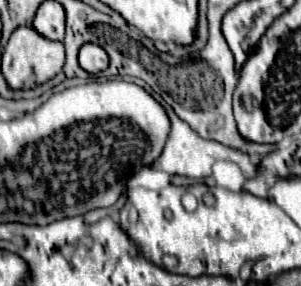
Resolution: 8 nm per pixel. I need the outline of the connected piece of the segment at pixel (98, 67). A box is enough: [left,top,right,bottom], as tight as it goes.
[78,42,108,74]

